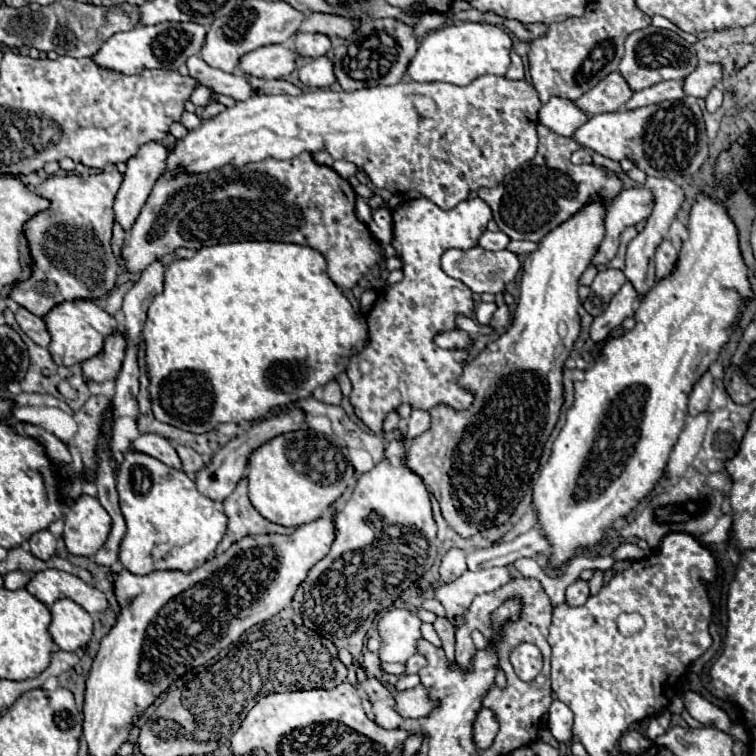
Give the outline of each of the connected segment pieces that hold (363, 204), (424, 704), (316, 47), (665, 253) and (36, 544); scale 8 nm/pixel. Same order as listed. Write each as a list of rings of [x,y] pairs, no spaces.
[[[357,196],[355,214],[357,214],[357,218],[359,218],[363,224],[369,224],[369,222],[371,222],[371,214],[373,214],[373,210],[371,210],[369,202],[367,202],[363,196]]]
[[[385,684],[385,688],[391,692],[395,700],[395,710],[401,714],[401,718],[425,718],[439,706],[439,702],[431,702],[431,694],[427,694],[427,688],[423,684],[399,692],[393,684]]]
[[[297,32],[293,38],[293,48],[305,58],[319,58],[331,50],[331,40],[325,34]]]
[[[663,242],[659,248],[657,248],[657,254],[655,254],[655,268],[657,268],[657,280],[663,280],[667,278],[677,266],[677,250],[673,248],[671,242]]]
[[[41,530],[29,538],[31,554],[35,554],[41,560],[49,560],[57,552],[57,538],[49,530]]]

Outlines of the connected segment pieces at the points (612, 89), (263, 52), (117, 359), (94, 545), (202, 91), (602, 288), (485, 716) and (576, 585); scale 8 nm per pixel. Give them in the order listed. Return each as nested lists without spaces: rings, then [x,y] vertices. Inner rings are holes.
[[[611,72],[605,76],[595,88],[583,94],[575,104],[585,110],[587,114],[603,114],[603,112],[617,112],[625,106],[631,98],[633,90],[627,86],[619,72]]]
[[[285,44],[257,48],[241,58],[241,72],[257,78],[285,78],[297,68],[299,56]]]
[[[113,334],[105,340],[105,346],[101,350],[101,354],[85,360],[83,366],[83,376],[87,382],[107,382],[107,380],[115,380],[121,364],[125,358],[125,338],[123,334]]]
[[[81,494],[65,510],[63,542],[73,556],[95,556],[99,546],[107,540],[111,518],[97,498]]]
[[[199,86],[199,88],[191,94],[191,102],[193,102],[195,106],[199,106],[199,108],[207,106],[211,100],[213,100],[213,90],[207,90],[207,86]]]
[[[603,270],[595,276],[591,290],[603,300],[604,304],[607,304],[619,292],[619,288],[623,286],[625,280],[627,278],[621,270]]]
[[[483,706],[479,710],[475,722],[473,722],[473,742],[475,742],[475,746],[479,750],[489,748],[493,738],[495,738],[495,734],[497,734],[497,730],[499,730],[499,722],[497,722],[493,710]]]
[[[577,580],[567,588],[567,596],[565,596],[567,604],[581,606],[581,604],[587,602],[587,598],[589,598],[589,586],[587,586],[585,580]]]

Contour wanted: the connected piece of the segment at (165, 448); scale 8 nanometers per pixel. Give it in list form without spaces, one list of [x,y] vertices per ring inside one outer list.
[[[141,434],[139,438],[135,438],[131,442],[131,450],[153,456],[153,458],[165,462],[167,466],[181,468],[181,460],[179,460],[175,448],[171,446],[171,442],[167,438],[163,438],[159,434]]]

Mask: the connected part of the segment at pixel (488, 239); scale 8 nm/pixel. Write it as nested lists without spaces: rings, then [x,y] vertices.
[[[485,230],[479,238],[479,246],[485,250],[503,250],[509,244],[509,236],[503,232],[489,232]]]

